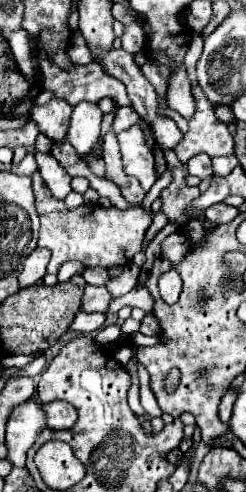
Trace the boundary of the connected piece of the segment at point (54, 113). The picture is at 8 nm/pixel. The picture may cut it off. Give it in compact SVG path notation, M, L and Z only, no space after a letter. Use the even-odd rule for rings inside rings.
M53 98L45 106L33 106L31 120L39 124L39 130L47 138L51 138L53 142L63 142L67 134L71 112L73 112L73 106L69 106L69 102Z

